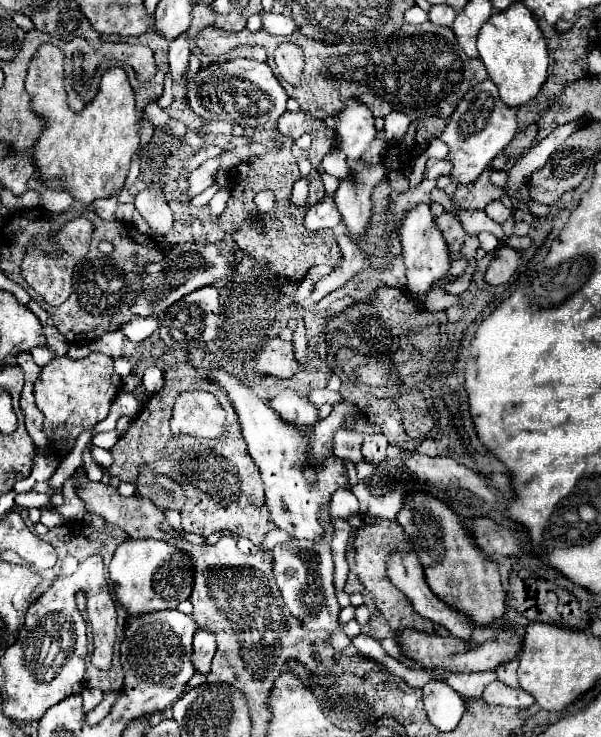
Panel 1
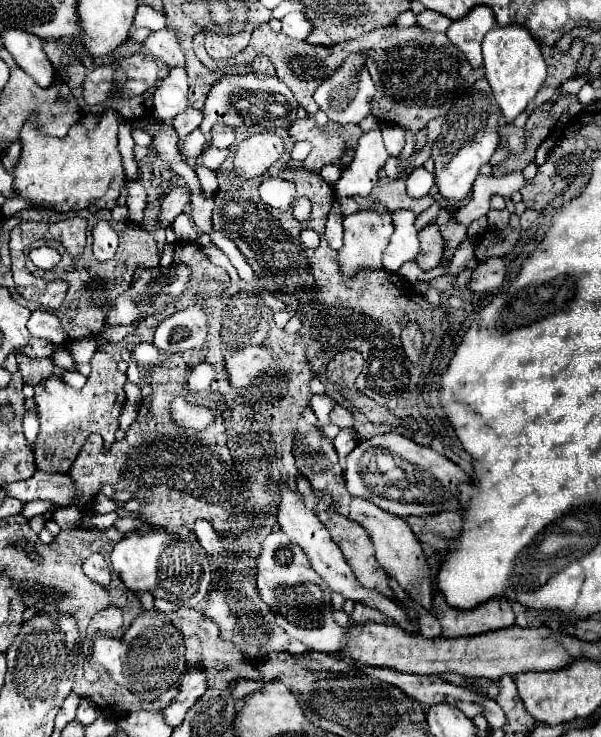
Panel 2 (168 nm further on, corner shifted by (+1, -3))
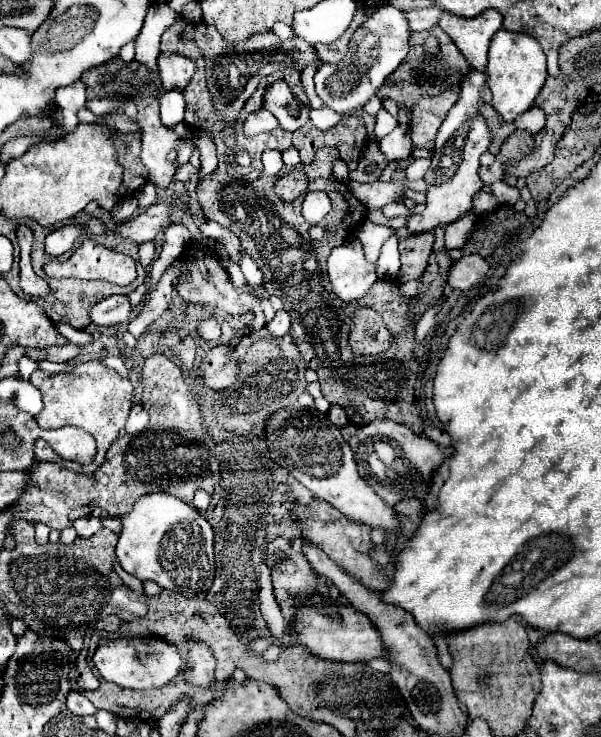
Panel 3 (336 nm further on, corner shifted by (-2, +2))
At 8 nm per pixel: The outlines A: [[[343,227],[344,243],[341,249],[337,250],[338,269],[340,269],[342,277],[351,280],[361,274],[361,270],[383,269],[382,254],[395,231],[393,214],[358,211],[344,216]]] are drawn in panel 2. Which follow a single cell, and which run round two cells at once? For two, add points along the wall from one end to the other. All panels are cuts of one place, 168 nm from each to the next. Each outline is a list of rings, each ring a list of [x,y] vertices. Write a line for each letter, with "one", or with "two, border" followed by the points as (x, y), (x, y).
A: one

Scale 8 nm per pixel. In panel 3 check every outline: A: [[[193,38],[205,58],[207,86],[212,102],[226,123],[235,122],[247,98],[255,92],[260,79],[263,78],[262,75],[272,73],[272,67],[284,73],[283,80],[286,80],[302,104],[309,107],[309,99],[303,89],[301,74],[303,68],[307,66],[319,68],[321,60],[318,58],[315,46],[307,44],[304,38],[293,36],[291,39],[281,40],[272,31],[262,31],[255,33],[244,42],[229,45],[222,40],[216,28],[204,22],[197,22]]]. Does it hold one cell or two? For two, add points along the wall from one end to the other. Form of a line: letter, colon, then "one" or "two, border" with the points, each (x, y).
A: one

